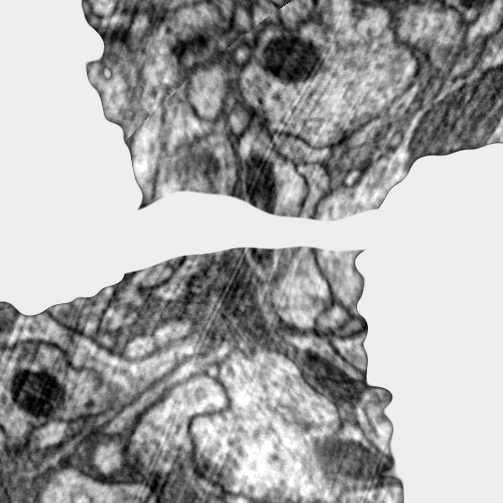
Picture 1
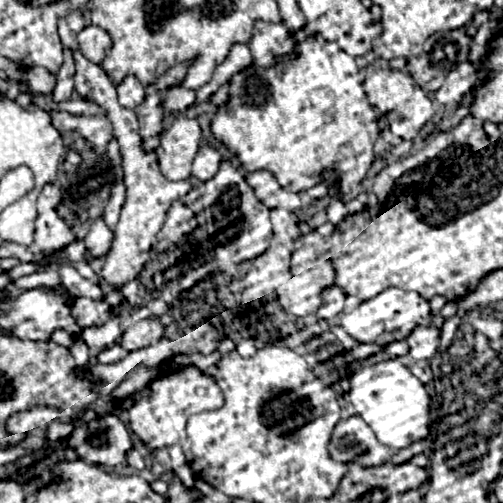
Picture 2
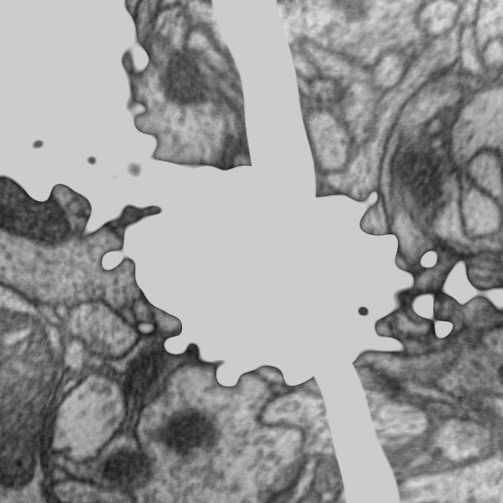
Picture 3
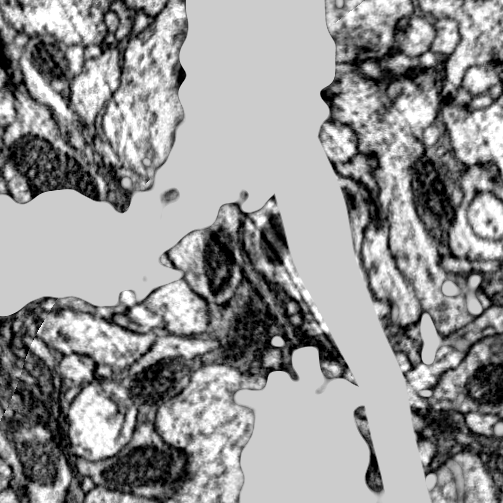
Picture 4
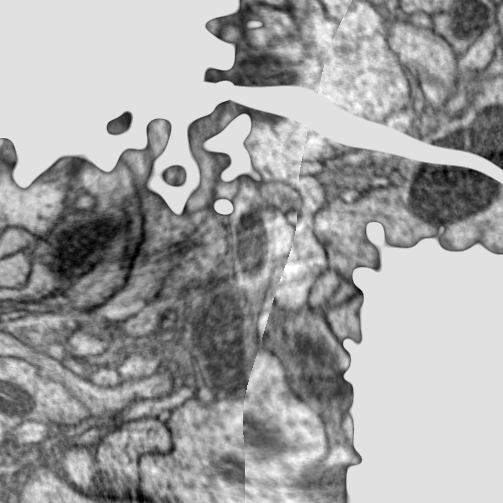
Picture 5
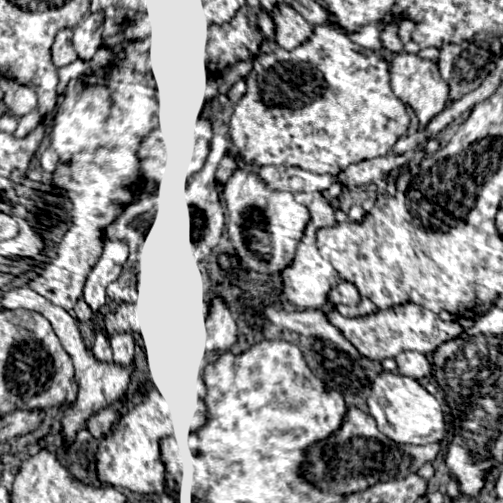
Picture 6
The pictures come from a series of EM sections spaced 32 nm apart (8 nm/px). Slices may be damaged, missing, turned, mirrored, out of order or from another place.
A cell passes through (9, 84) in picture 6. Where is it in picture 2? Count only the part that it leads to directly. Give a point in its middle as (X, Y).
(41, 82)

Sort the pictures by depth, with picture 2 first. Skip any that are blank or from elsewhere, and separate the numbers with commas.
2, 3, 5, 1, 4, 6

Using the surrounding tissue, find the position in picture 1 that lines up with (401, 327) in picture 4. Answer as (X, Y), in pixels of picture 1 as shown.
(134, 312)

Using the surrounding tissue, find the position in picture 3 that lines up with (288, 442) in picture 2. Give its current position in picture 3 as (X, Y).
(185, 466)

